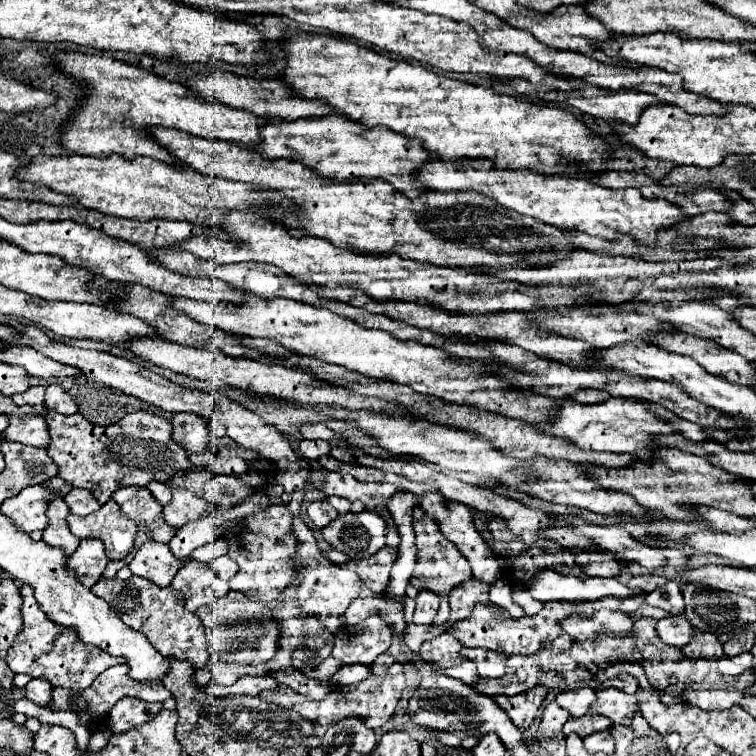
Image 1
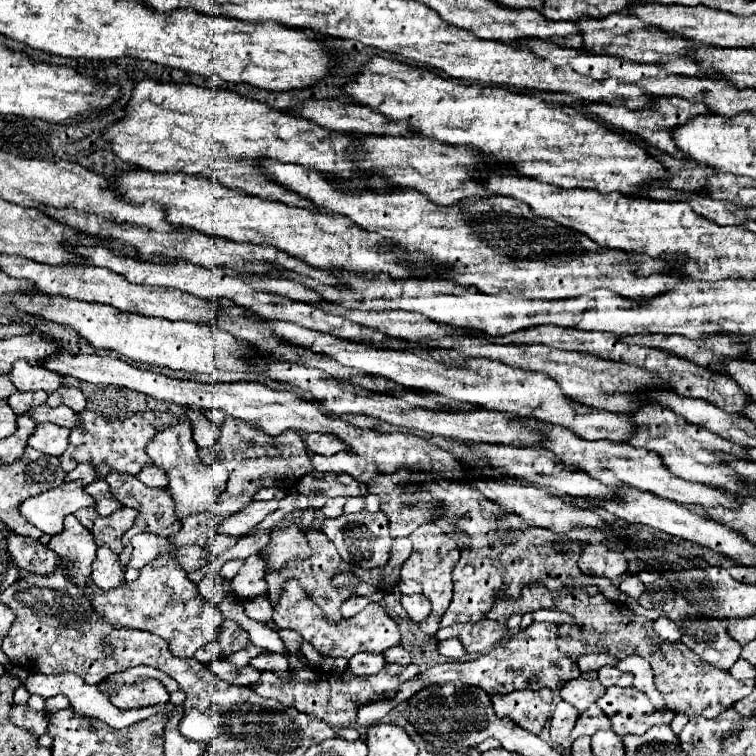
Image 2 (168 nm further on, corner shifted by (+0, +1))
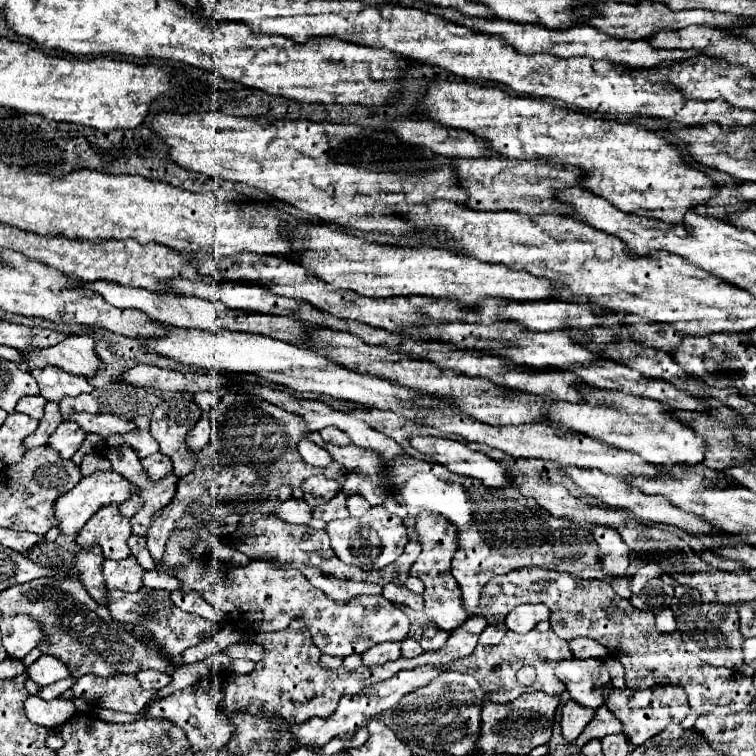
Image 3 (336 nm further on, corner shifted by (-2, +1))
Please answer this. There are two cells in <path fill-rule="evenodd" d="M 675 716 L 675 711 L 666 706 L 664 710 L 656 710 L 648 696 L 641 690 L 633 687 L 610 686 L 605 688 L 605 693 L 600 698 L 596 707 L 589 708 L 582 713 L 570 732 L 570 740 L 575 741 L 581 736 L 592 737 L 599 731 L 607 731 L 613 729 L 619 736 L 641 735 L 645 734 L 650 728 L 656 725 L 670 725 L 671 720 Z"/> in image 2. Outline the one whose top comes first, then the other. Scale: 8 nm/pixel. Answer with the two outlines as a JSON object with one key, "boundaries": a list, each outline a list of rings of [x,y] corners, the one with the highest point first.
{"boundaries":[[[[610,686],[605,688],[604,696],[597,701],[596,708],[604,711],[604,714],[610,718],[613,731],[622,737],[645,734],[656,725],[670,725],[675,716],[675,711],[668,706],[664,710],[656,710],[646,694],[633,687]]],[[[592,707],[582,713],[579,713],[579,717],[570,732],[570,740],[575,741],[581,736],[592,737],[599,731],[607,731],[612,729],[610,718],[604,714],[599,708]]]]}

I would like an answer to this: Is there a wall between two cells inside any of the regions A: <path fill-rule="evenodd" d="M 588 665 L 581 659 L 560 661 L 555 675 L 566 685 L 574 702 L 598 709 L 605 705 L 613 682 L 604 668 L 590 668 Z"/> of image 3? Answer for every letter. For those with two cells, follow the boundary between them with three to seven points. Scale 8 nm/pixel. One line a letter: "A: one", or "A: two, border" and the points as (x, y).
A: one

